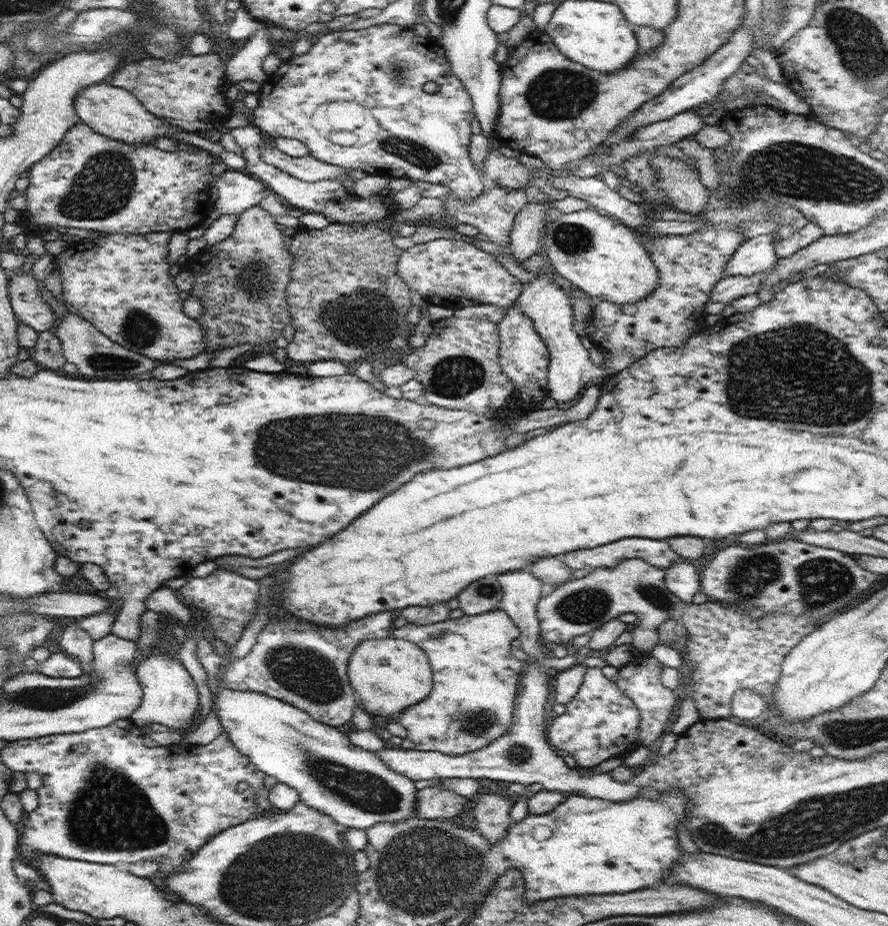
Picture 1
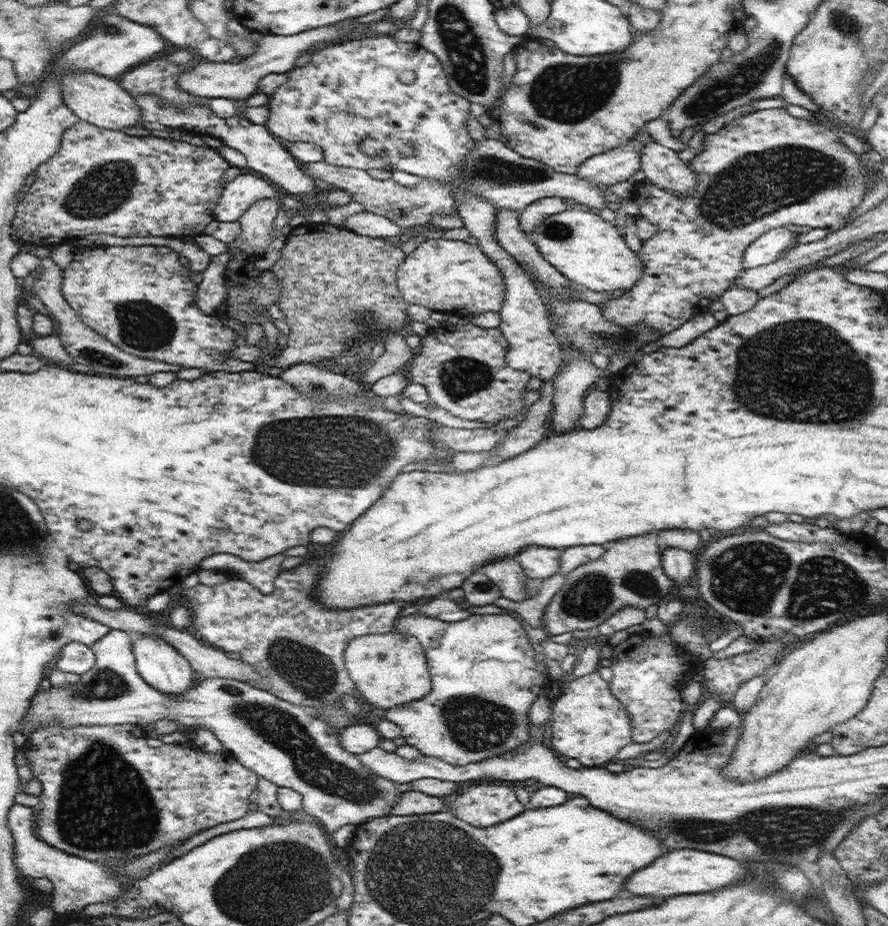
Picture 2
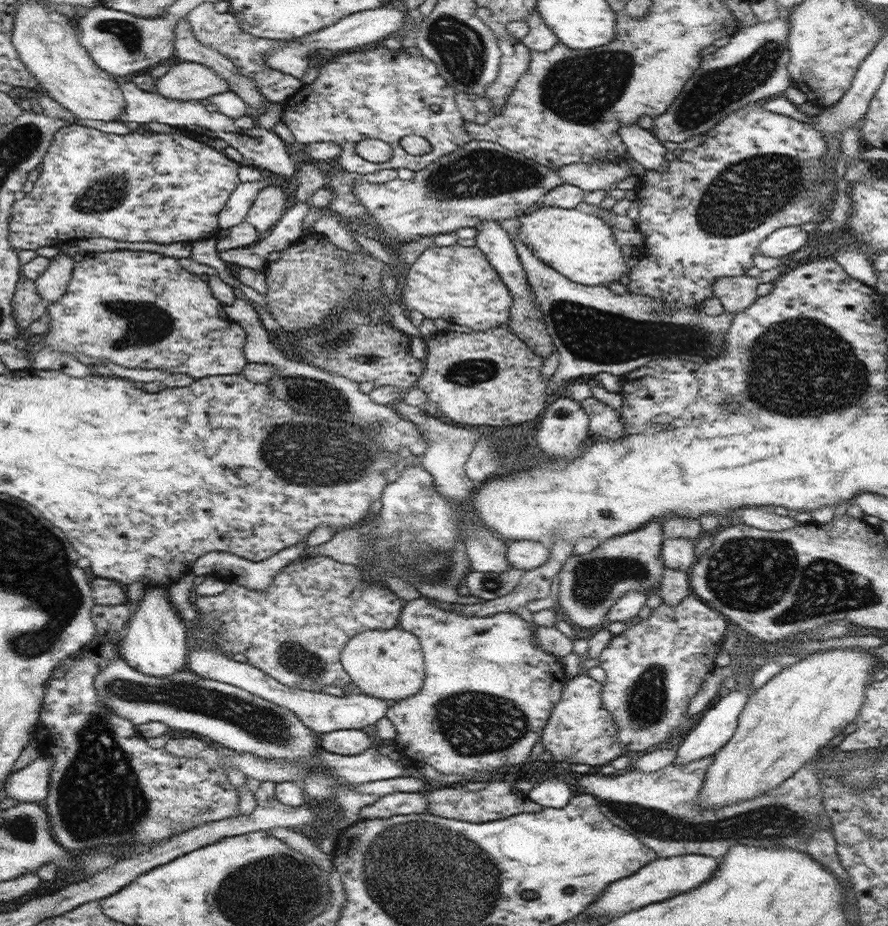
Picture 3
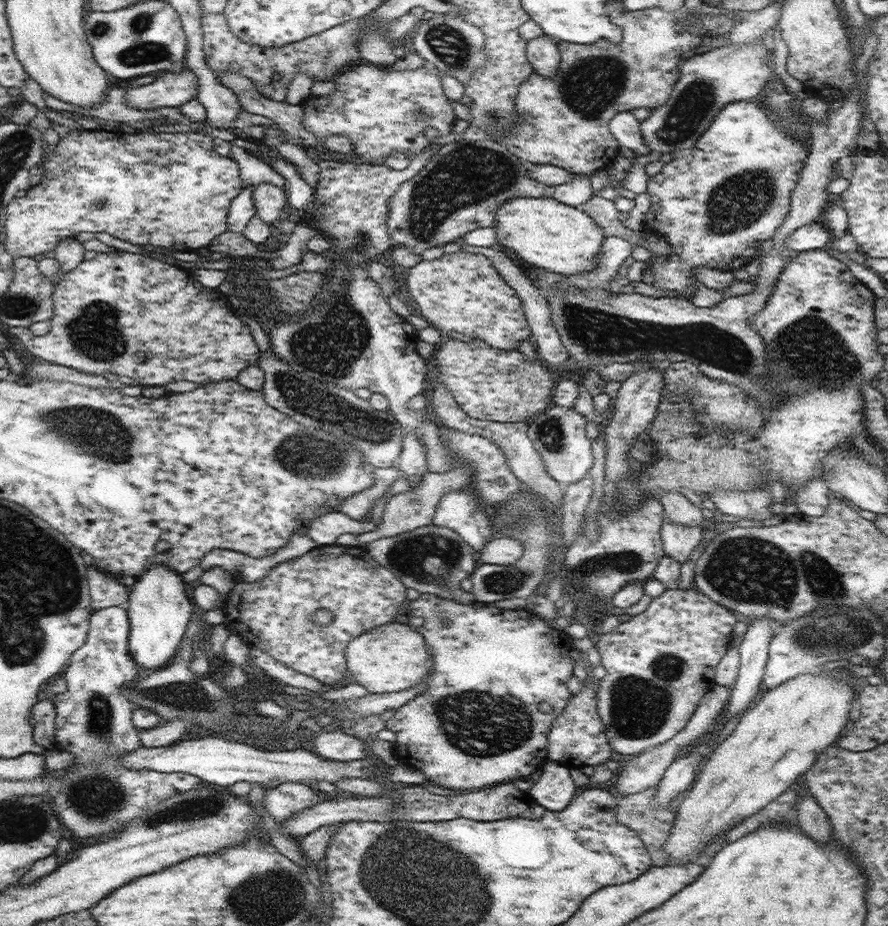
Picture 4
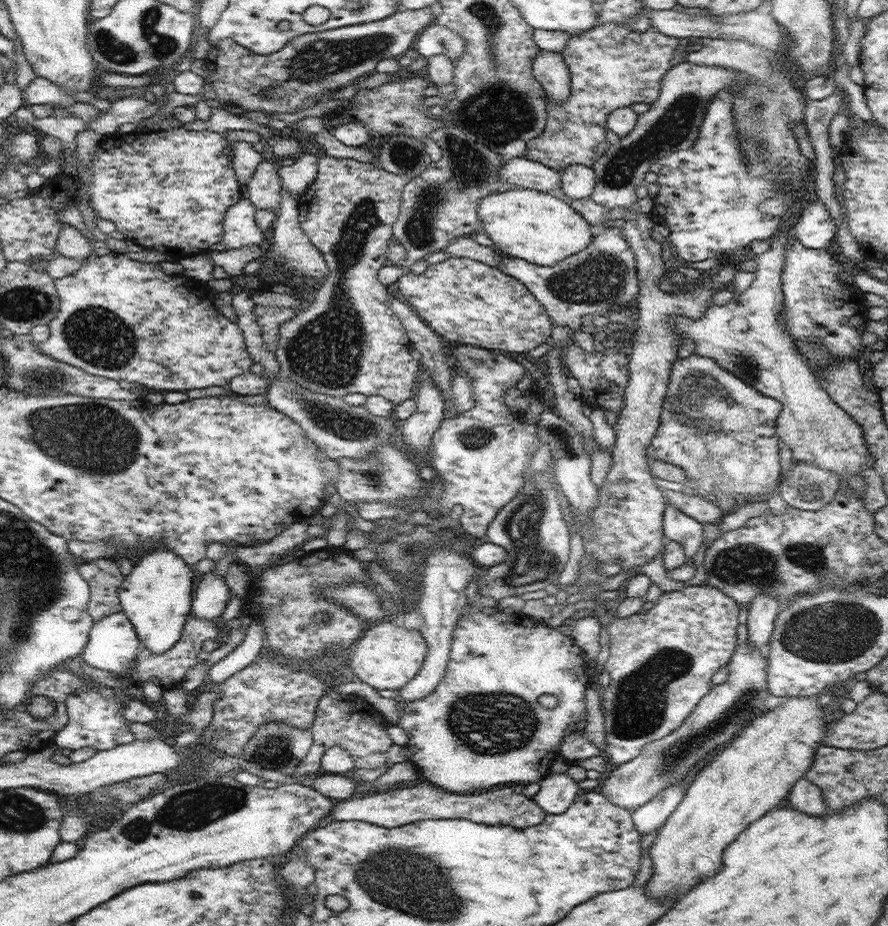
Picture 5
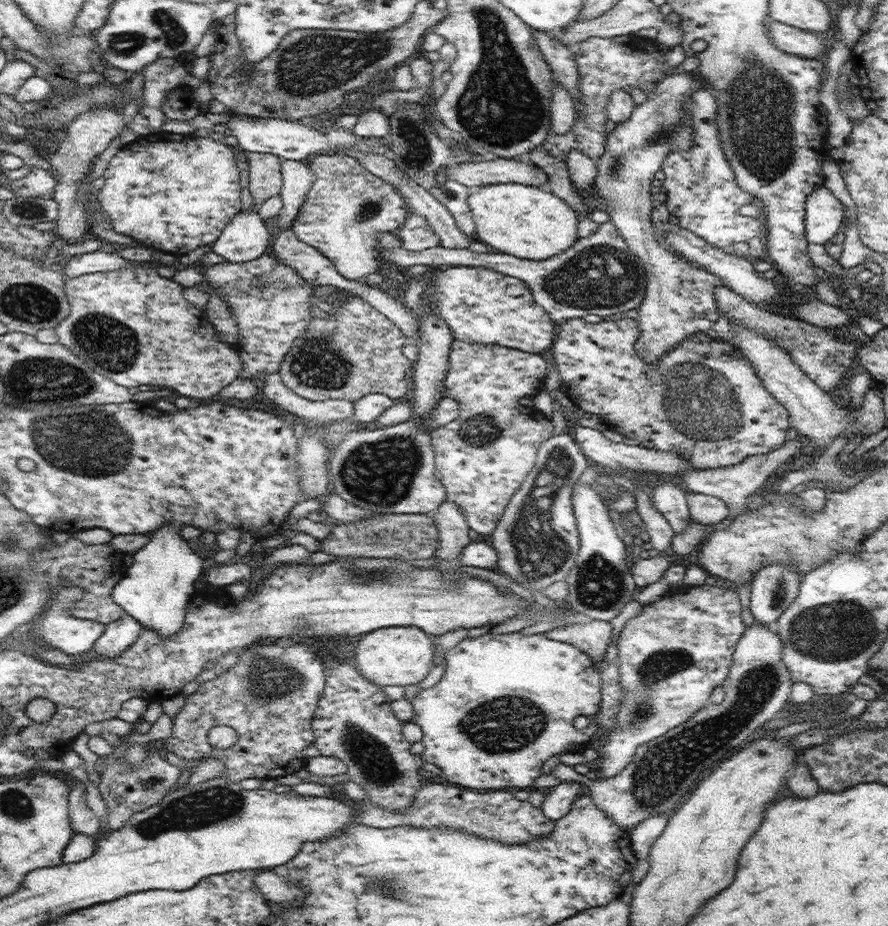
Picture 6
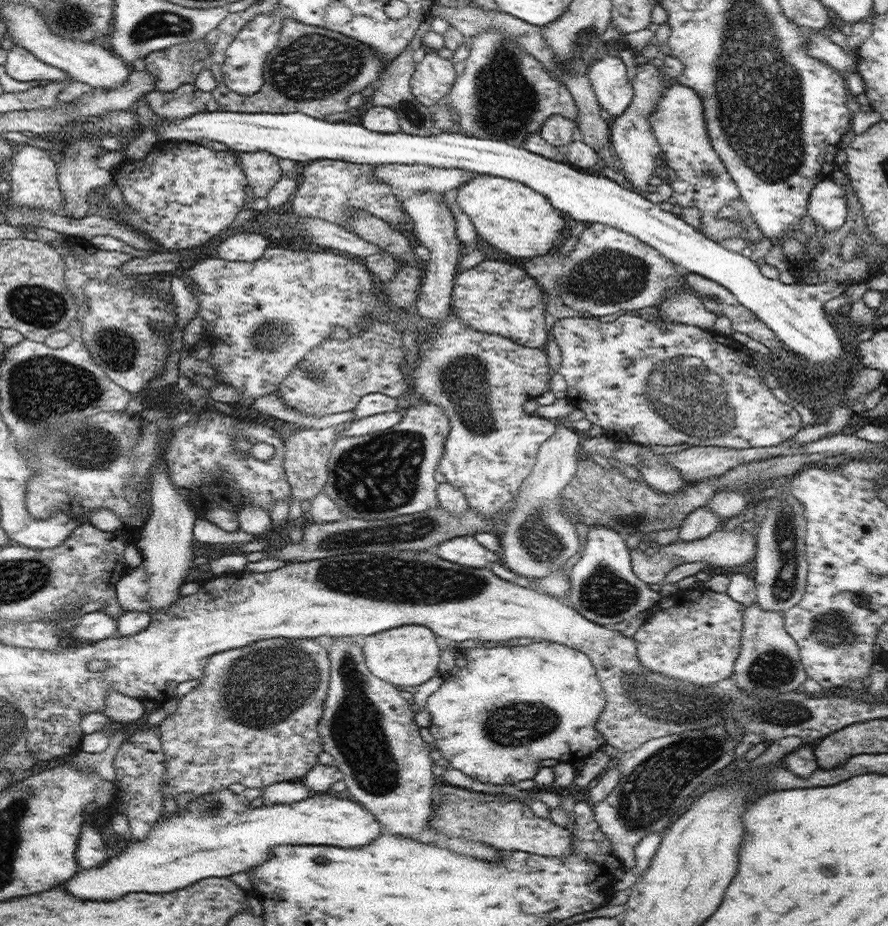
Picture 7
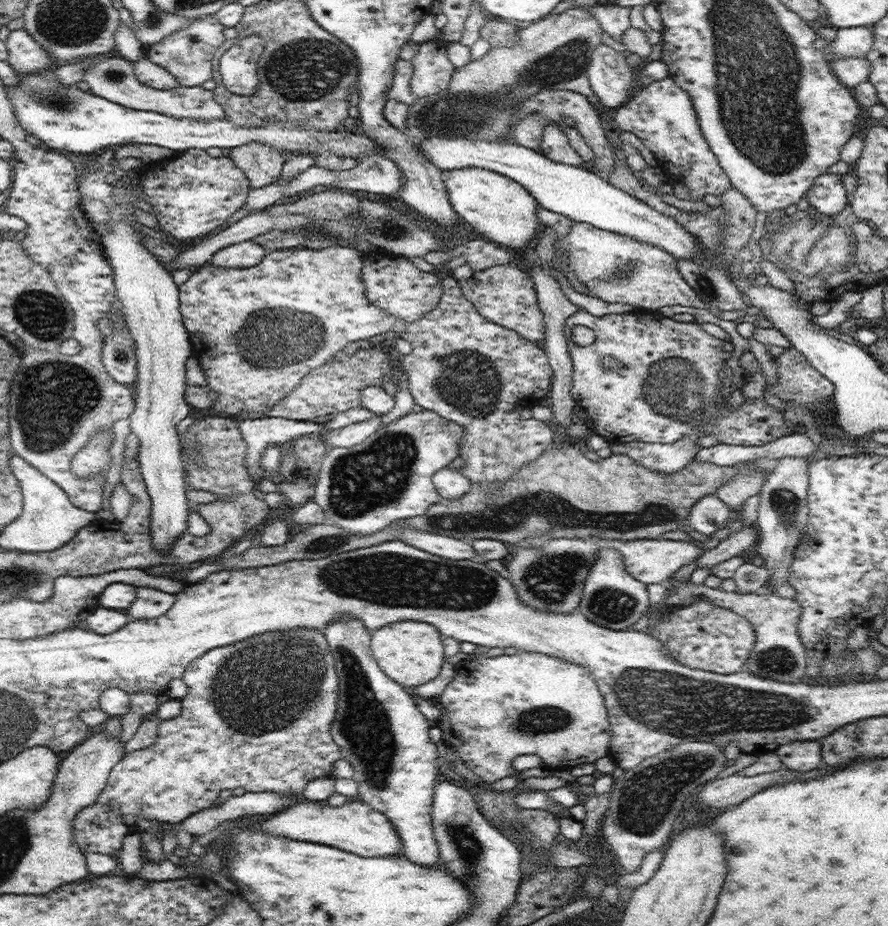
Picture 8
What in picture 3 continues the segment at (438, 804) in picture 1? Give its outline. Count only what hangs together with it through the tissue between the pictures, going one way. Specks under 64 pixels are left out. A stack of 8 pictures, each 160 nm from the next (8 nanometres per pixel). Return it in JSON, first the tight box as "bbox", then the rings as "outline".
{"bbox":[358,792,428,820],"outline":[[[393,792],[381,796],[373,804],[361,808],[358,820],[386,819],[396,815],[415,815],[426,812],[428,808],[425,792]]]}

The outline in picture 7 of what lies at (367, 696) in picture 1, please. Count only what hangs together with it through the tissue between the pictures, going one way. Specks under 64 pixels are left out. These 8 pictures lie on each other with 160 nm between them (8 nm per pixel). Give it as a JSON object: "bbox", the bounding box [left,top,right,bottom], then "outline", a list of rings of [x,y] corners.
{"bbox":[360,624,442,687],"outline":[[[419,624],[391,628],[360,639],[366,668],[374,676],[397,687],[418,686],[439,673],[442,641],[430,630]]]}

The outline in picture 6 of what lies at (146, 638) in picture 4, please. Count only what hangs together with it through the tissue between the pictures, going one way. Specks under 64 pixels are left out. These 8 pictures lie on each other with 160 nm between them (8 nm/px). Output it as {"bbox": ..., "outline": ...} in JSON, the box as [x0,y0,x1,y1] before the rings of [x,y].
{"bbox":[111,524,204,639],"outline":[[[164,524],[150,534],[150,541],[133,554],[134,562],[118,580],[111,594],[116,604],[142,626],[154,629],[163,639],[177,634],[182,626],[188,603],[200,589],[198,576],[204,566],[204,559],[180,536],[182,527]]]}

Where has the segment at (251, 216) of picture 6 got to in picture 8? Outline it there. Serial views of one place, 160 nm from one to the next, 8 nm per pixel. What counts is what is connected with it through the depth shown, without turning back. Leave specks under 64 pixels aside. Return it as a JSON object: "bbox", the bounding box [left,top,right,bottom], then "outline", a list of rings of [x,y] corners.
{"bbox":[210,239,265,268],"outline":[[[253,239],[244,240],[219,250],[210,263],[220,268],[252,268],[262,262],[265,253],[265,248]]]}

